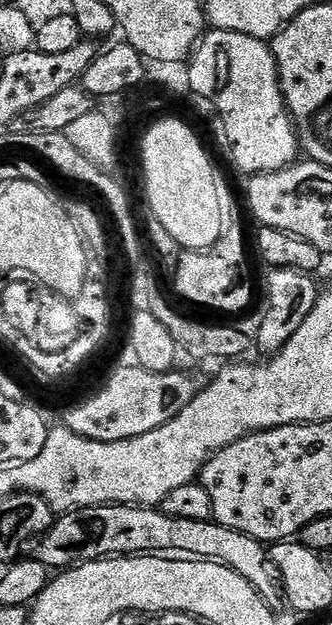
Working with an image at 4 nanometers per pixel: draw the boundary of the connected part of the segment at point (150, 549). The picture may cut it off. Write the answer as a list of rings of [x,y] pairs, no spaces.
[[[111,505],[79,507],[59,514],[45,535],[33,544],[32,555],[51,569],[66,569],[97,559],[135,555],[160,557],[164,561],[219,563],[240,573],[240,577],[244,577],[244,581],[248,581],[248,585],[260,593],[270,608],[278,609],[284,603],[284,592],[272,570],[267,548],[261,541],[213,521],[205,523],[173,519],[160,509]]]

